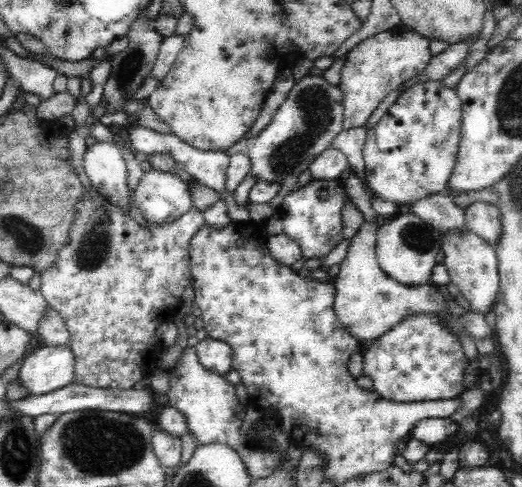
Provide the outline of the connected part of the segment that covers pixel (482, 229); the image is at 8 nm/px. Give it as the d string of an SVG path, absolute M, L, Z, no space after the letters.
M473 203L465 209L466 227L495 248L501 234L500 209L487 203Z

